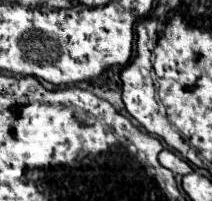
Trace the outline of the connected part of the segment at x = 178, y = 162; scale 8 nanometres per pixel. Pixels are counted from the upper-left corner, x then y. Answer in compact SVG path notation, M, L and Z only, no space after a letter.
M164 149L158 159L160 159L160 163L162 163L166 169L170 169L170 171L176 173L176 175L188 175L188 173L192 171L190 163L188 163L186 159L182 159L180 155L176 155L174 151L170 151L170 149Z

